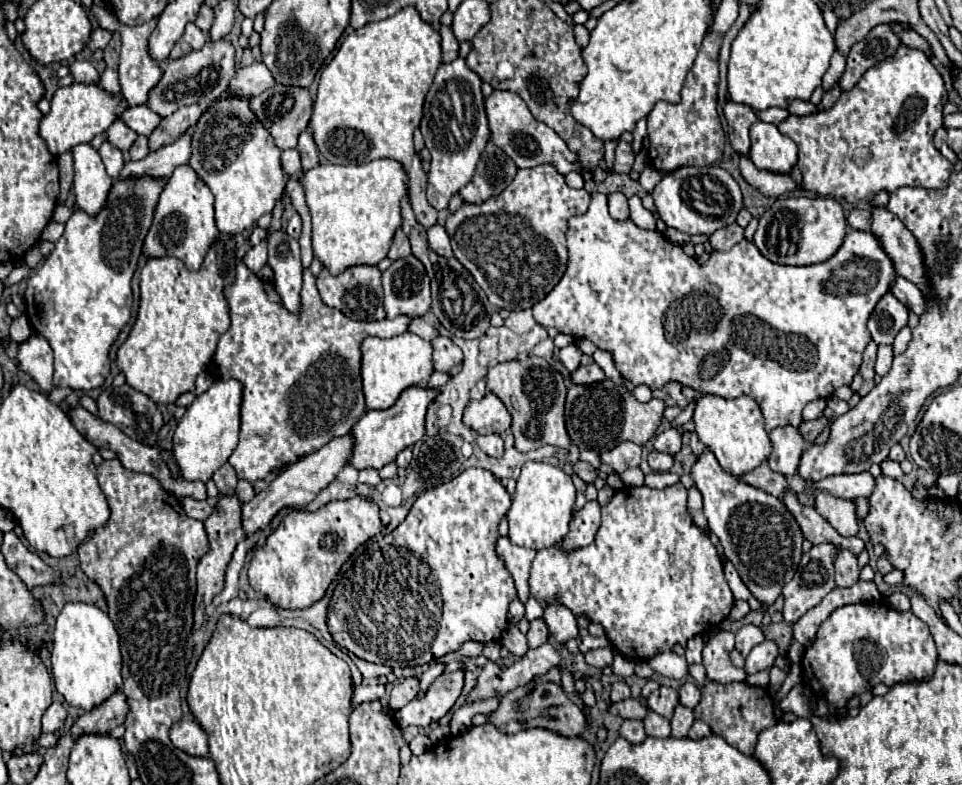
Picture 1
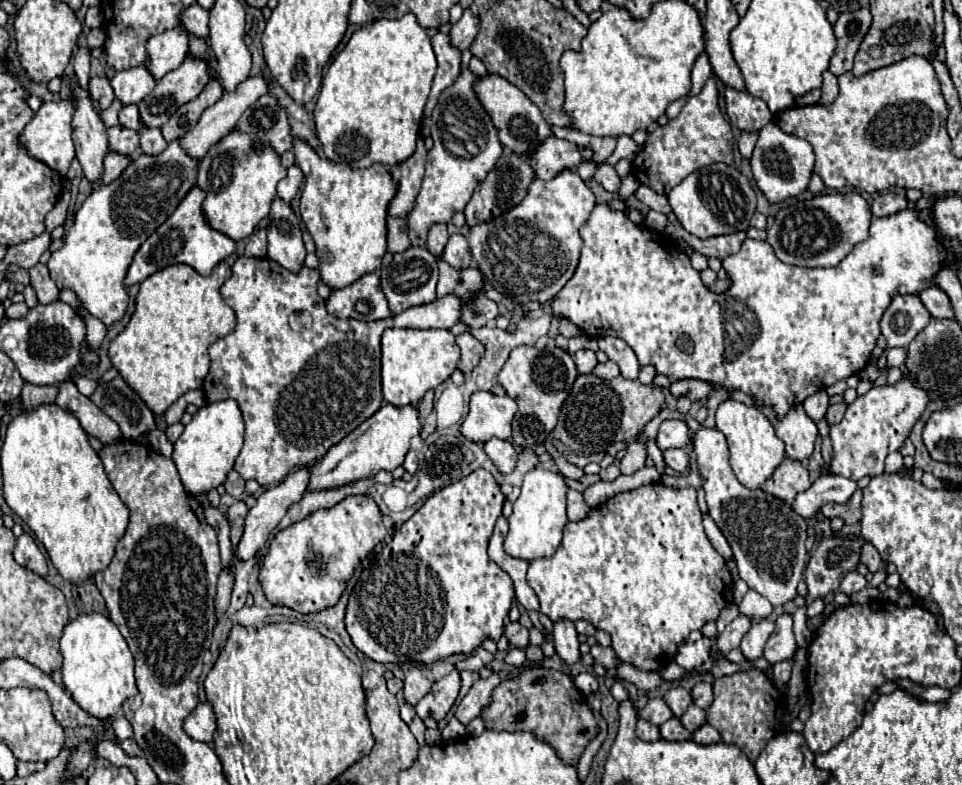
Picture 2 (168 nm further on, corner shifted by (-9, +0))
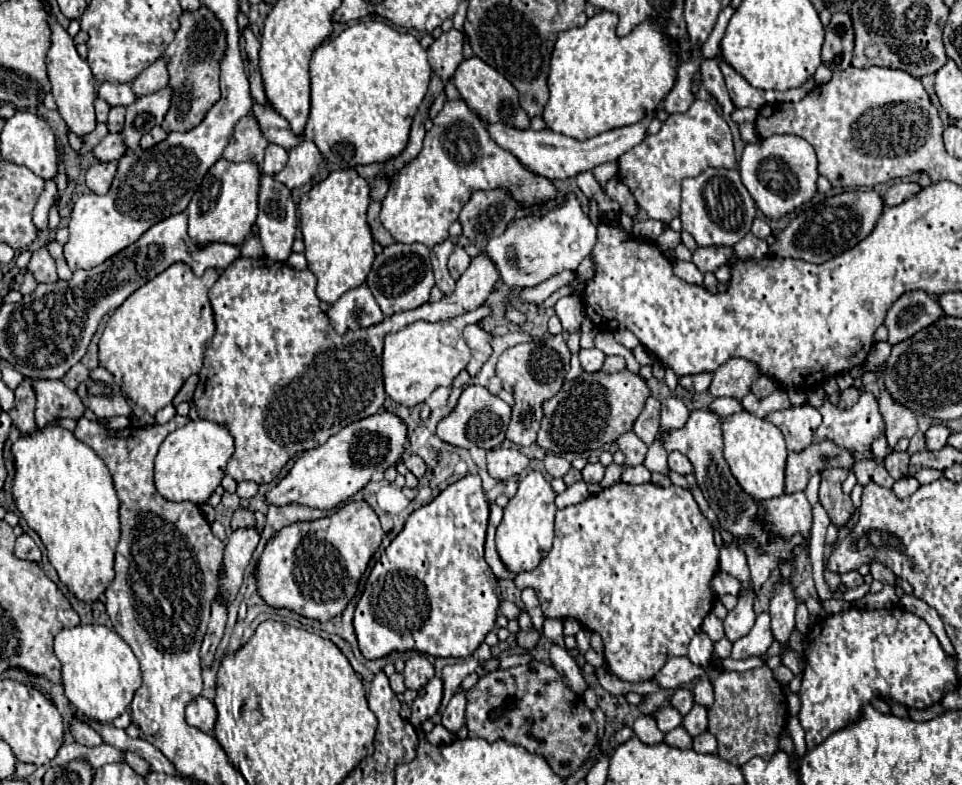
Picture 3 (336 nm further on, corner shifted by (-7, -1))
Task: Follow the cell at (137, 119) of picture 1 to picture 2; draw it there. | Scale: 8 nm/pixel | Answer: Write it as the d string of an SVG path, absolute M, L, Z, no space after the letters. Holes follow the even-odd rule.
M123 106L121 112L119 112L119 124L125 126L125 128L131 128L131 130L141 130L143 124L139 120L139 110L137 106Z

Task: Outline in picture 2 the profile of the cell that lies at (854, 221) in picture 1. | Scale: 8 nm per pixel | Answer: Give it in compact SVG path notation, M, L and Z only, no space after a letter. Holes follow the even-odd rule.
M887 192L887 194L881 194L873 200L871 210L873 210L873 216L891 216L891 214L895 214L907 206L909 206L909 202L907 202L905 194Z

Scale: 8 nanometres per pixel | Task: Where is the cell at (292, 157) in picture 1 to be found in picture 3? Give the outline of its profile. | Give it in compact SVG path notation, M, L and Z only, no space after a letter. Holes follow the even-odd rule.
M269 145L265 149L265 161L261 165L261 171L265 175L277 175L287 163L287 151L279 145Z

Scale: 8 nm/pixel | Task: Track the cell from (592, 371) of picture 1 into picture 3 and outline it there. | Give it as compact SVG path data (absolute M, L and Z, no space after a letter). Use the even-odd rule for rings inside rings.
M613 355L613 357L607 357L607 359L605 359L601 371L603 371L603 373L617 373L617 371L621 371L621 369L625 369L625 359Z

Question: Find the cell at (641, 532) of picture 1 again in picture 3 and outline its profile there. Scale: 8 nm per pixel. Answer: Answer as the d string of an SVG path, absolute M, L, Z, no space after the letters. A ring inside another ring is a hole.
M617 483L609 489L603 489L601 493L585 499L579 505L571 505L565 507L561 511L557 511L555 517L555 541L553 541L553 549L549 551L547 557L543 557L543 561L539 563L539 567L535 567L533 571L521 571L515 577L515 585L517 589L527 589L531 587L537 593L541 611L545 617L549 619L565 619L565 617L573 617L577 619L583 627L587 627L589 631L595 631L601 635L603 643L605 643L605 661L607 667L613 675L617 675L623 681L647 681L653 679L655 673L671 659L677 655L687 655L687 645L691 641L691 637L697 633L697 629L701 627L703 619L711 613L713 605L717 603L717 595L711 589L711 579L719 573L719 549L713 541L713 527L709 525L709 521L701 515L693 495L689 493L689 489L671 485L667 489L657 487L653 483L643 483L643 485L627 485L627 483Z

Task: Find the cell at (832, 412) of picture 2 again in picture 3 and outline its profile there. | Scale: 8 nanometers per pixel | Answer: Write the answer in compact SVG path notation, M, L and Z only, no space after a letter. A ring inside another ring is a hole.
M849 387L849 389L845 389L841 393L841 399L839 399L837 409L851 409L857 403L857 399L859 399L859 391L855 387Z

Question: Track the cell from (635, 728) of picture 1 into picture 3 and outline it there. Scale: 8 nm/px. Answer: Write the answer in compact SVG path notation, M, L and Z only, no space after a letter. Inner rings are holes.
M641 715L641 717L635 721L633 731L635 731L637 739L639 739L641 743L645 743L645 745L657 745L657 743L661 743L663 737L665 737L665 733L659 731L659 727L657 727L657 723L655 723L655 719L653 719L651 715Z

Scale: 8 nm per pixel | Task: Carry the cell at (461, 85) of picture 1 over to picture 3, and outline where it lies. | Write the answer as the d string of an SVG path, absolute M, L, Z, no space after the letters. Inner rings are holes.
M447 99L439 115L433 119L433 129L425 135L423 149L415 161L405 165L401 173L393 177L393 183L389 187L387 197L381 203L381 221L385 229L393 235L397 243L423 243L425 247L433 247L449 237L449 227L453 221L457 221L457 215L461 207L469 201L471 193L477 189L495 189L495 187L507 187L519 207L545 203L555 197L555 187L549 179L537 177L531 171L527 171L509 151L501 149L485 129L485 123L467 107L463 99Z

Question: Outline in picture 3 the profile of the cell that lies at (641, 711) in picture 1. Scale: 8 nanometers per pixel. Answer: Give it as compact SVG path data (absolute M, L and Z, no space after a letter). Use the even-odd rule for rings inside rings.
M661 707L653 713L653 719L657 721L657 727L663 731L663 733L669 733L671 729L675 729L677 725L681 725L683 717L677 709L673 707Z

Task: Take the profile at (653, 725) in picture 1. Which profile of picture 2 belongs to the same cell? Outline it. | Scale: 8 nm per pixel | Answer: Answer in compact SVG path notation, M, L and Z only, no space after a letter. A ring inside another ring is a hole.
M677 718L667 720L667 724L663 724L659 730L661 730L663 740L689 740L691 738L691 734L683 728L683 724Z

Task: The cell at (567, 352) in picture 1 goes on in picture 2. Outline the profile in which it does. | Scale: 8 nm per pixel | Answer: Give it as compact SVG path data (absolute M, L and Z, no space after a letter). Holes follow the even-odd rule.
M579 350L575 356L575 366L579 370L579 374L591 374L593 368L597 366L597 356L593 350Z

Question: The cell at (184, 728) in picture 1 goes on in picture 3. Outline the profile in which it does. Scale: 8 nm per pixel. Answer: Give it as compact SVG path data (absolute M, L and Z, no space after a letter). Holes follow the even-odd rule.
M201 695L201 697L197 697L195 701L191 701L191 703L187 705L187 709L185 709L185 719L187 719L187 725L197 727L197 729L201 729L203 733L211 733L211 729L213 729L213 725L215 725L215 719L217 719L215 705Z

